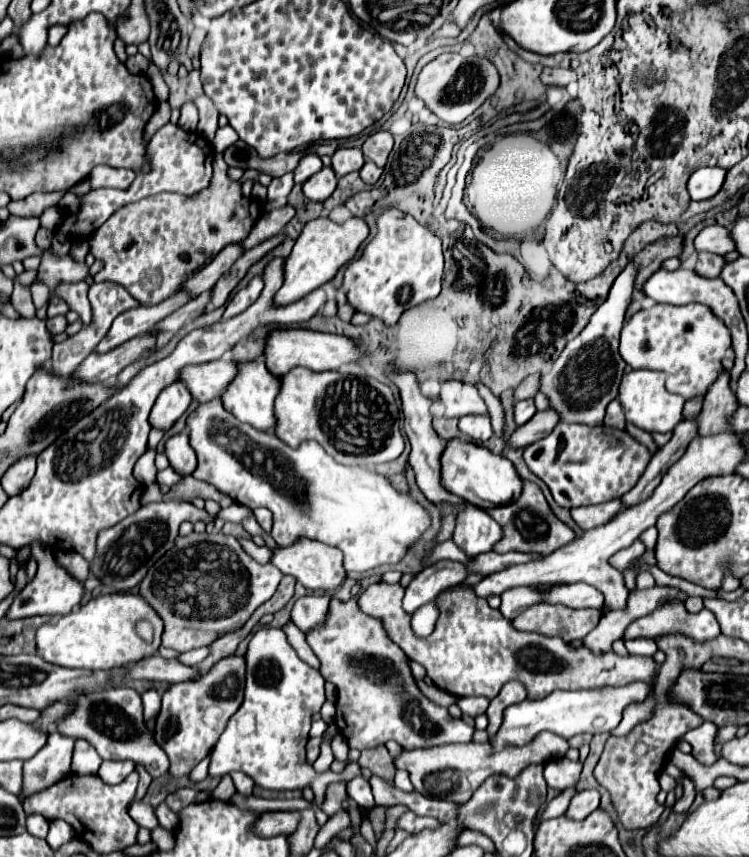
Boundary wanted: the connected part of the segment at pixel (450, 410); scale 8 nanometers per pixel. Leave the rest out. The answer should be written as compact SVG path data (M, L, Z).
M447 379L441 381L439 403L445 407L445 417L465 417L473 413L485 413L485 403L481 401L477 389L469 383Z

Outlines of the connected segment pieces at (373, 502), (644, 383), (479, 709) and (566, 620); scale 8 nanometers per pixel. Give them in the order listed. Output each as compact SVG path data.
M213 399L209 403L199 405L187 417L187 429L191 447L197 453L199 465L193 471L193 477L207 481L237 499L237 503L247 505L251 509L267 507L273 513L273 539L283 545L283 539L315 539L325 545L337 547L345 555L345 569L351 571L367 571L383 563L397 563L407 547L419 539L419 535L429 527L429 515L425 509L411 499L409 493L397 493L387 477L367 471L361 467L349 467L333 461L317 445L317 441L303 441L299 447L289 447L273 433L259 431L247 423L239 423L229 411L223 409L221 399Z
M629 371L623 375L621 385L619 385L619 395L617 395L623 413L625 413L625 421L637 425L643 431L649 433L667 433L673 431L675 425L683 419L683 403L685 399L681 395L671 395L665 389L665 373L661 371Z
M461 697L459 701L457 701L457 705L459 705L459 709L465 713L465 715L471 715L471 717L477 717L477 715L481 715L481 713L485 713L485 709L487 709L487 705L489 705L489 699L485 699L485 697Z
M535 603L527 609L527 617L519 615L513 625L519 631L535 631L547 637L561 637L565 643L583 639L597 627L601 609L571 609L565 605Z

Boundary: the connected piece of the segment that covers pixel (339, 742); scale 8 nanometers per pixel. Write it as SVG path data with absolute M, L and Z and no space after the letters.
M338 734L332 741L331 748L336 760L341 762L347 762L349 760L349 746L347 740L343 735Z

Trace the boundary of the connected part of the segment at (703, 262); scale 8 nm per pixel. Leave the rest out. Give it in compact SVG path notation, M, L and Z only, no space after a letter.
M705 251L705 253L699 253L695 271L703 277L719 277L723 267L725 267L725 257L723 255L715 255L715 253Z

